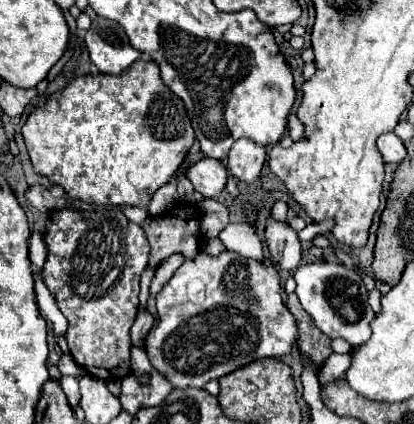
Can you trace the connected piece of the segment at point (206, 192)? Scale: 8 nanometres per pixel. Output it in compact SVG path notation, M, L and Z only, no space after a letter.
M202 158L188 172L188 180L194 184L194 190L204 198L216 198L226 186L228 172L226 166L214 158Z

